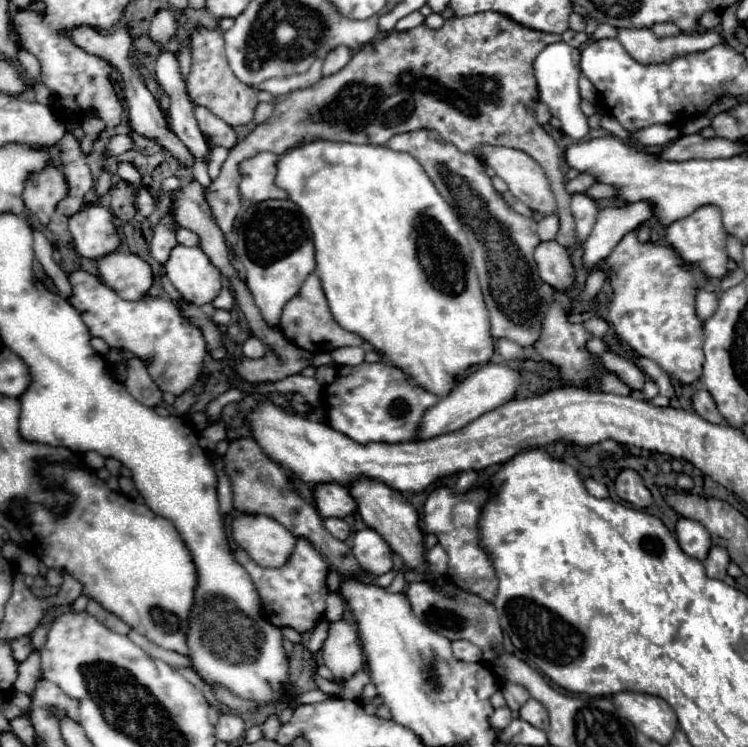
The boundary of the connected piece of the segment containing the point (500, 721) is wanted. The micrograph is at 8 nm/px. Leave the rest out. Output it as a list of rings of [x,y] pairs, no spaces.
[[[500,707],[490,715],[490,727],[496,731],[506,729],[510,725],[510,721],[512,721],[512,711],[508,707]]]

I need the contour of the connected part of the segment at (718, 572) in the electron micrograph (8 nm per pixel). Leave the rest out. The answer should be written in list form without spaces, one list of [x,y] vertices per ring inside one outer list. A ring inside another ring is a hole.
[[[712,547],[710,553],[708,553],[708,557],[706,557],[706,561],[704,561],[708,577],[712,577],[712,579],[724,579],[728,563],[730,563],[730,559],[728,559],[726,549]]]

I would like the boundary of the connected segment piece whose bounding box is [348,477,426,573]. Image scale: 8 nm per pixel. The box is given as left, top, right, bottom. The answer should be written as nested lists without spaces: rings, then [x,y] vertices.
[[[360,477],[360,479],[352,481],[348,485],[348,493],[356,501],[358,515],[362,517],[362,521],[368,527],[376,529],[386,539],[386,543],[392,547],[392,551],[402,557],[406,567],[412,567],[412,569],[424,573],[426,571],[424,545],[422,545],[424,533],[418,527],[418,513],[410,505],[410,501],[400,491],[394,491],[392,487],[386,487],[386,483],[378,483],[376,479],[370,479],[370,477]]]

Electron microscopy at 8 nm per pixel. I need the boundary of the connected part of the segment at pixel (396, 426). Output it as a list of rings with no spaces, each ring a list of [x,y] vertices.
[[[360,363],[358,367],[340,367],[332,385],[324,389],[324,405],[328,411],[328,425],[360,445],[366,443],[404,443],[416,437],[416,427],[422,413],[438,403],[438,395],[426,391],[424,387],[412,385],[408,375],[388,363]]]

